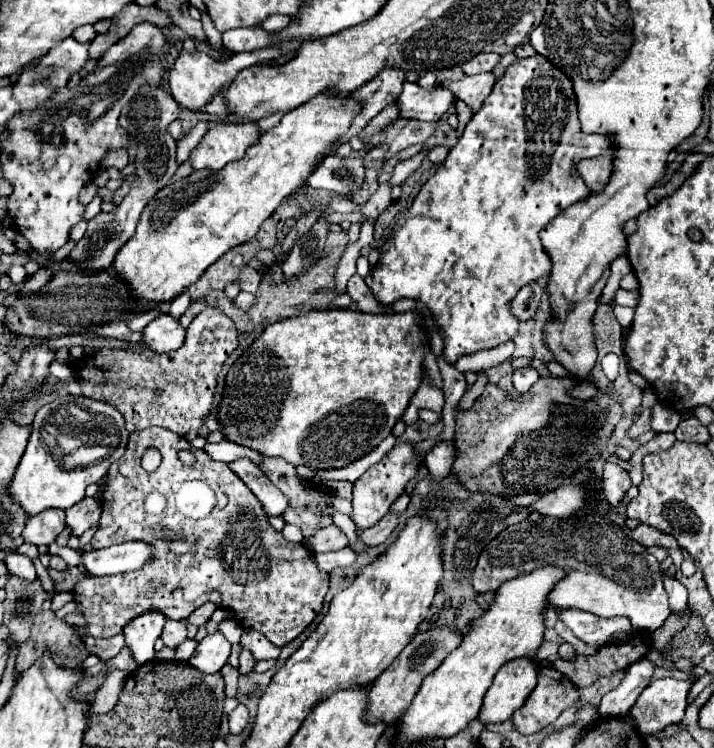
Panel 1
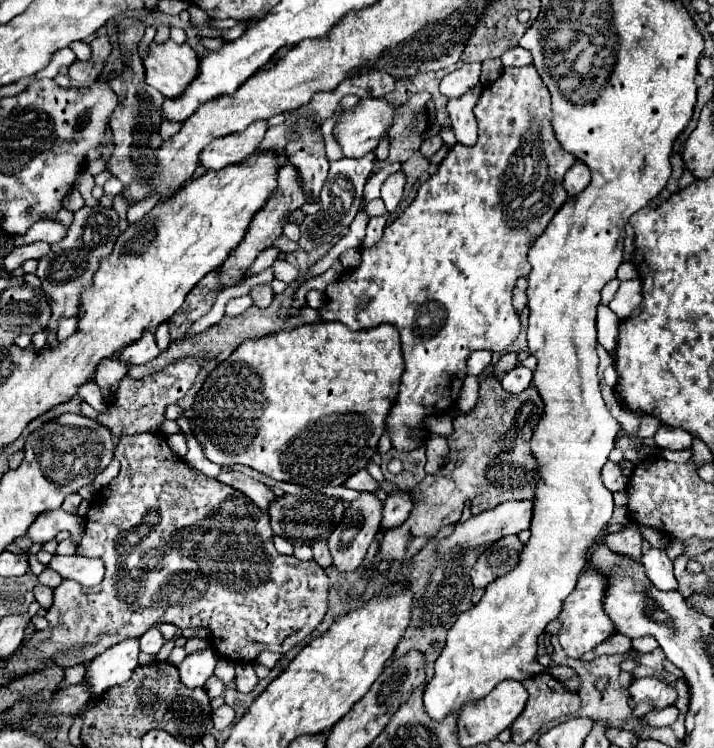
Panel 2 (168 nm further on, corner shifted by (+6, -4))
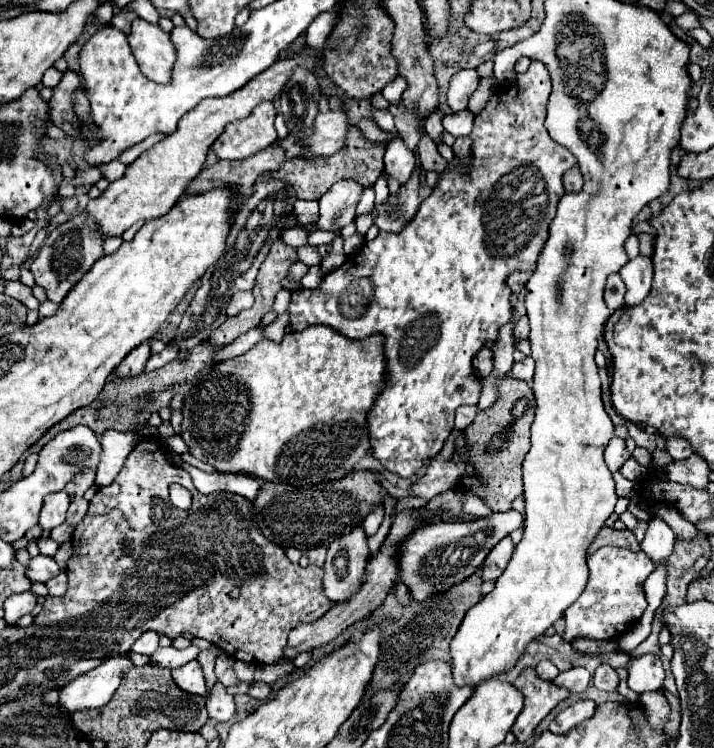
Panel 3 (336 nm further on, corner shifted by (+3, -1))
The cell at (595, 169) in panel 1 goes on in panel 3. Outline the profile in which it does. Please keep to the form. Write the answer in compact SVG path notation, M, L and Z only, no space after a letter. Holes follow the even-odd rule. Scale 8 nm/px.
M571 167L571 169L565 171L565 175L563 175L563 187L565 187L567 193L577 193L577 191L581 191L581 187L583 187L583 177L581 177L579 167Z

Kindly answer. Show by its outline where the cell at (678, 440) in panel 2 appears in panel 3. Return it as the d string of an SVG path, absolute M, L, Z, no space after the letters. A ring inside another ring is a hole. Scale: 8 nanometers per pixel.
M671 437L667 439L667 451L673 458L673 461L687 459L691 455L691 445L689 441L682 437Z

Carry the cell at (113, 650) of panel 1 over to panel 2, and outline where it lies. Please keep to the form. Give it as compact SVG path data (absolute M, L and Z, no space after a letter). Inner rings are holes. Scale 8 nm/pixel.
M78 664L78 666L68 668L68 670L66 670L66 676L64 676L64 684L62 684L62 688L82 682L84 676L86 676L86 664Z

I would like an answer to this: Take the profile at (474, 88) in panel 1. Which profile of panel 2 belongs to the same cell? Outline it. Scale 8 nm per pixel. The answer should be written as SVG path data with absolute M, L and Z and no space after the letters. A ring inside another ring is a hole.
M482 84L470 88L464 96L458 96L454 100L448 100L448 114L452 120L452 130L456 134L456 140L460 144L476 144L478 130L476 130L476 120L474 120L474 106L480 100Z

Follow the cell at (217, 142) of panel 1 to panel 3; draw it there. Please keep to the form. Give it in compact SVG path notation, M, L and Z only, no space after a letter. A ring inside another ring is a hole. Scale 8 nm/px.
M265 101L253 109L245 119L233 121L225 127L221 137L213 143L213 151L219 159L245 159L277 141L277 129L273 125L277 107L273 101Z

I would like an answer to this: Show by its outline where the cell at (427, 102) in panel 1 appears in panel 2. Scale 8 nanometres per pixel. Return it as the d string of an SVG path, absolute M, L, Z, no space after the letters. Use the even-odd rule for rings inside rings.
M386 98L360 100L354 110L346 110L338 116L334 136L342 146L344 156L358 158L366 152L374 152L382 142L386 130L394 126L398 106Z

